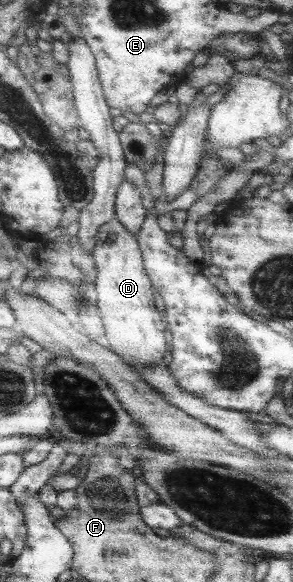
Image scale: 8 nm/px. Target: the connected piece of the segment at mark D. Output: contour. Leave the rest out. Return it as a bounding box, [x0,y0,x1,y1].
[92,218,169,364]

